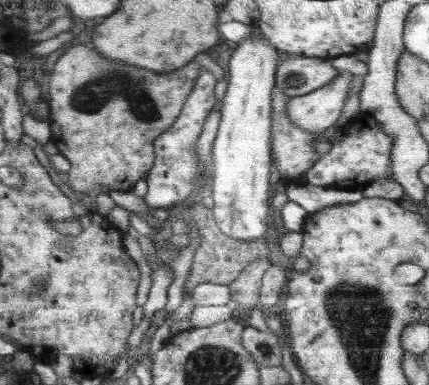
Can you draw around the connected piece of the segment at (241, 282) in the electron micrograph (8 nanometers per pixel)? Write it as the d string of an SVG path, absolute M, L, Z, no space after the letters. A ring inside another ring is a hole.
M268 258L253 261L228 285L230 298L239 302L239 310L259 306L261 280L270 265Z

